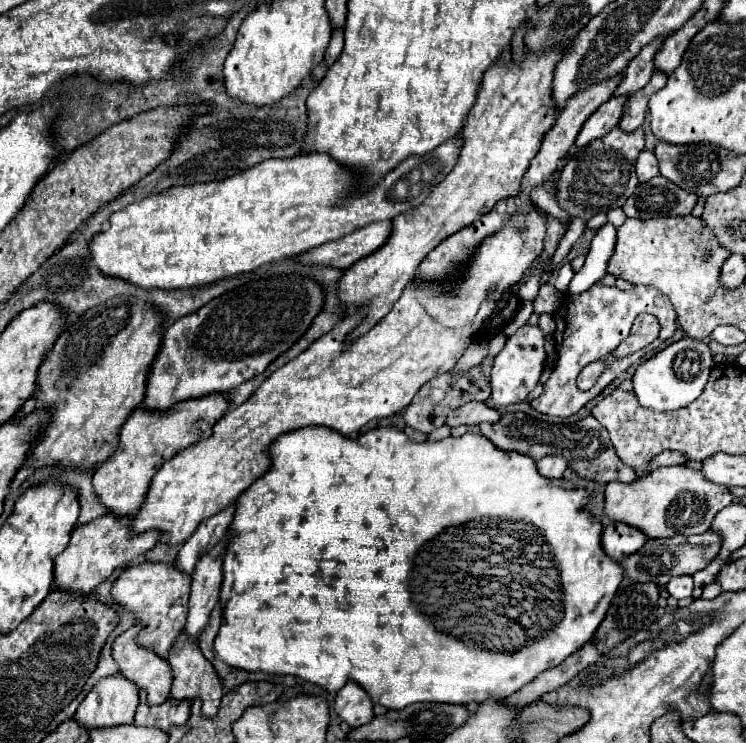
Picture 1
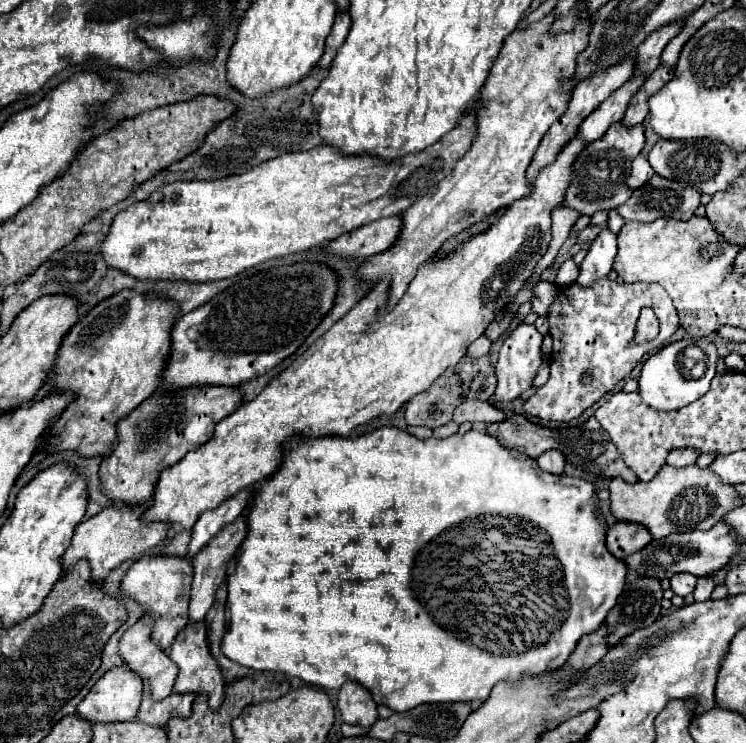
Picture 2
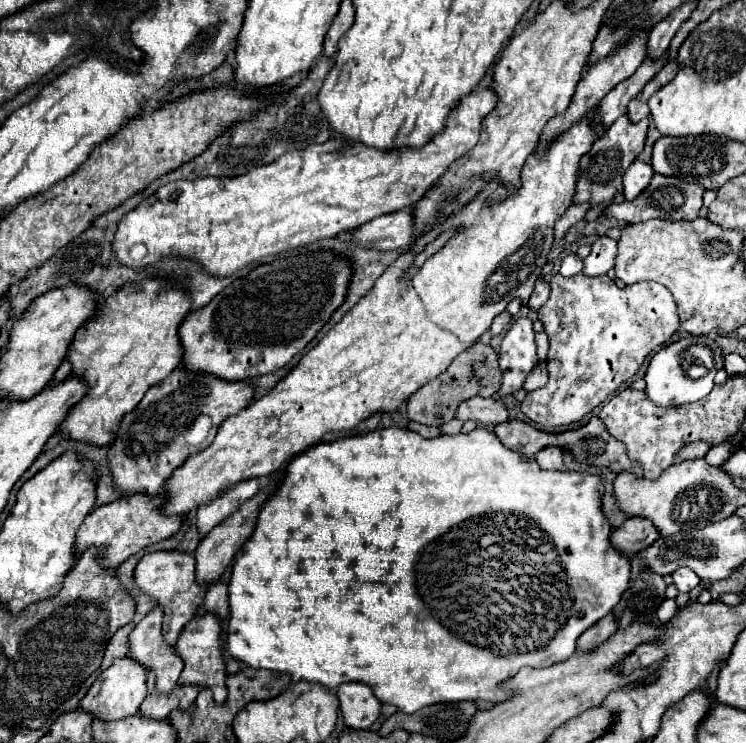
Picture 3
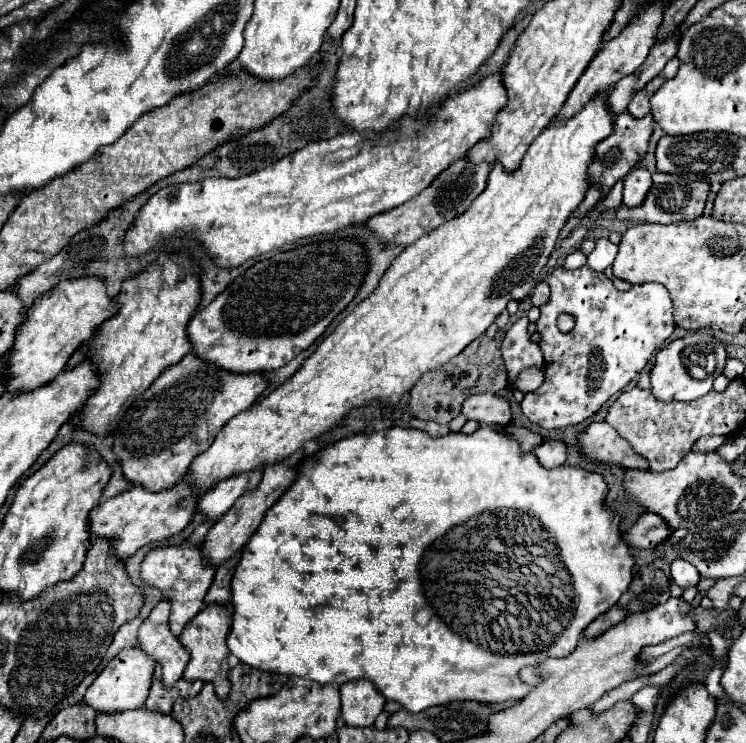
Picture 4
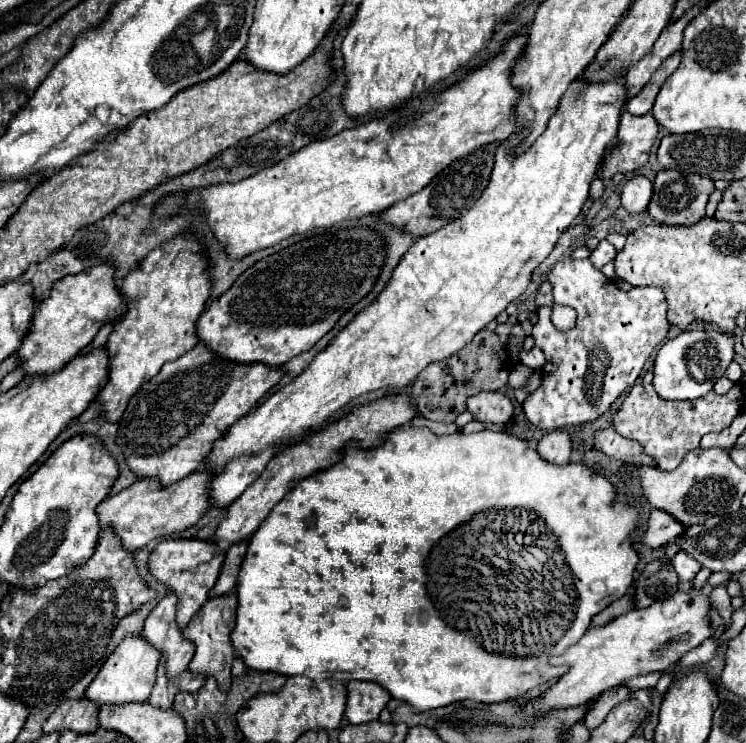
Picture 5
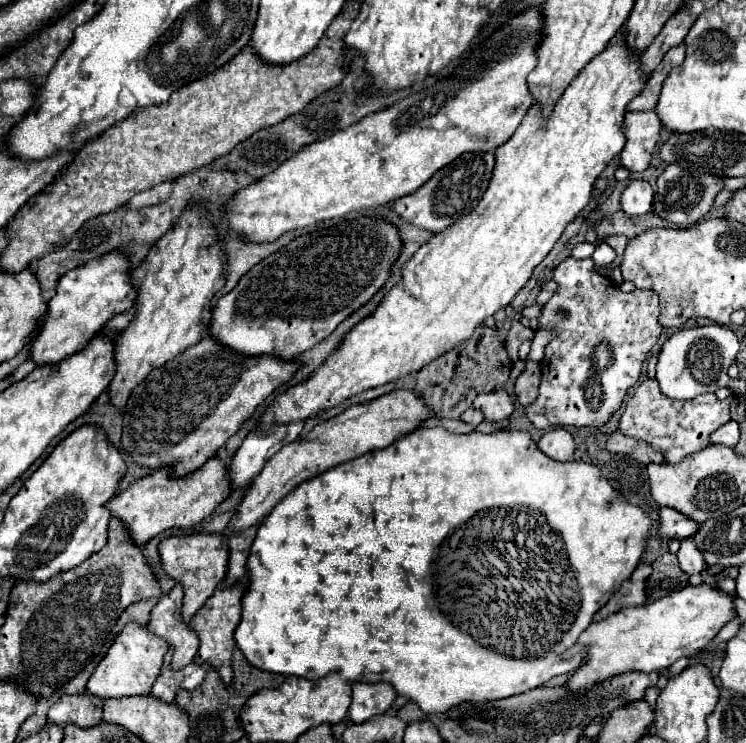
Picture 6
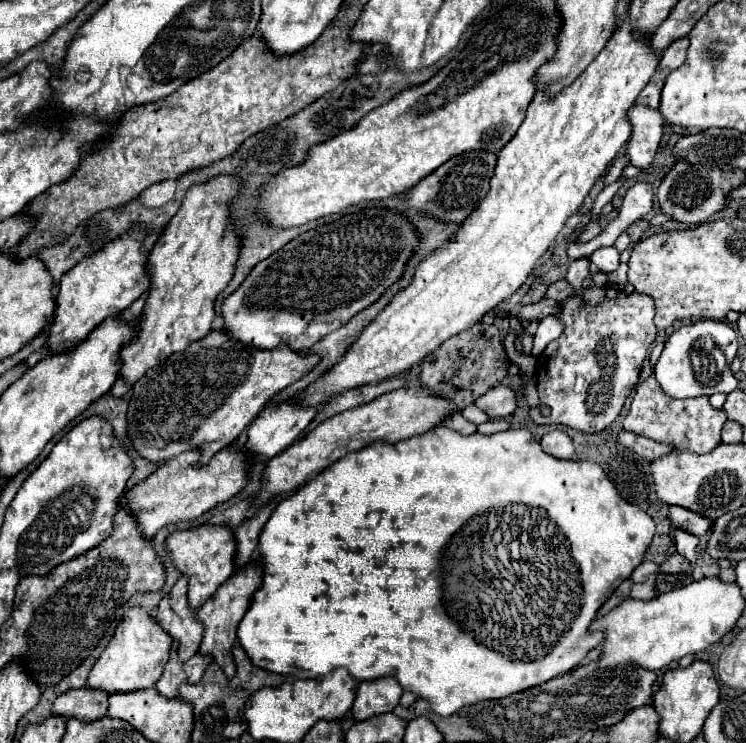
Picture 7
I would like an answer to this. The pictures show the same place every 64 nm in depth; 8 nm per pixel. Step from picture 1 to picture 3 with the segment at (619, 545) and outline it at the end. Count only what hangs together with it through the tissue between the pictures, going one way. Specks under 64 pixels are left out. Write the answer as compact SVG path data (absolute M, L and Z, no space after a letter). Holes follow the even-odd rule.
M628 518L622 528L612 532L612 546L626 552L626 554L638 554L640 550L648 548L648 544L654 544L654 540L660 538L660 532L656 532L656 526L652 520L642 518Z

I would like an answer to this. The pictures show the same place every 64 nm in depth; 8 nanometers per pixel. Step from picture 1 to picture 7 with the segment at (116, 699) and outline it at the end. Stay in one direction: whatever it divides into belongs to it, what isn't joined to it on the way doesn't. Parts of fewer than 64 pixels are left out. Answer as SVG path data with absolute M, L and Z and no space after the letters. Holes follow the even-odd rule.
M130 608L124 614L124 618L118 622L112 640L108 642L108 648L100 654L100 660L96 660L96 664L92 666L92 672L88 676L88 686L106 690L108 694L152 688L164 672L170 648L172 648L172 636L168 636L162 630L158 620L142 608Z

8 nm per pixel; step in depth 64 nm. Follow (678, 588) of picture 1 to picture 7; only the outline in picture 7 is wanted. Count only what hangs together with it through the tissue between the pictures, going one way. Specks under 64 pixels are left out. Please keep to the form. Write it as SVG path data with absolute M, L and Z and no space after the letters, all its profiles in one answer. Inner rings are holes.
M674 528L674 542L676 542L678 552L680 552L692 566L696 566L696 548L698 548L698 544L700 544L700 538L698 538L698 536L692 536L690 532L684 532L684 530Z

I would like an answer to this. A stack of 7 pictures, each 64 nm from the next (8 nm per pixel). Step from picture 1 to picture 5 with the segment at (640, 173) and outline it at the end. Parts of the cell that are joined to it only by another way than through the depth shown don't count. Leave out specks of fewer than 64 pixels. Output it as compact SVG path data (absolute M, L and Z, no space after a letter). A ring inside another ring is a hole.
M646 176L630 178L622 188L622 208L632 214L642 214L648 210L652 198L652 182Z

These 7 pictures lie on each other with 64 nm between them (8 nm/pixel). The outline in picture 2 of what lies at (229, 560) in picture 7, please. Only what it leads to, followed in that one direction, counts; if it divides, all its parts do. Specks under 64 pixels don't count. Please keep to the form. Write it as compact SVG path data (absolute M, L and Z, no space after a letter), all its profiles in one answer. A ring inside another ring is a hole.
M144 556L132 564L126 572L122 590L136 598L148 614L156 616L154 642L168 652L178 632L190 622L188 620L188 600L192 588L192 562L188 558L172 558L172 556Z

